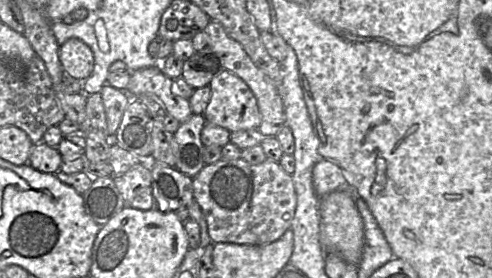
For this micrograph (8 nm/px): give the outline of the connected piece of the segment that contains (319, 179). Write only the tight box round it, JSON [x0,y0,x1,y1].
[312,159,359,199]

